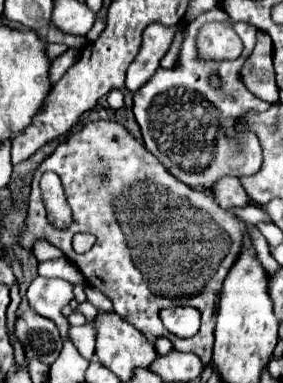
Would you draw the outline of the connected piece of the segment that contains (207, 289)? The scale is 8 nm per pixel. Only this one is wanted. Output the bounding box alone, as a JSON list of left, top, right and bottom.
[20,121,246,365]

